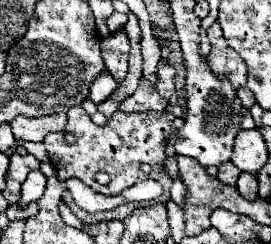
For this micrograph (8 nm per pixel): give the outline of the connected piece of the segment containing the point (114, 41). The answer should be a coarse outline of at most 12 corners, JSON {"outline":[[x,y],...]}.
{"outline":[[125,29],[103,41],[101,55],[121,83],[127,75],[129,37]]}

